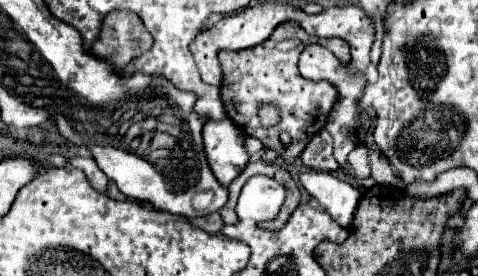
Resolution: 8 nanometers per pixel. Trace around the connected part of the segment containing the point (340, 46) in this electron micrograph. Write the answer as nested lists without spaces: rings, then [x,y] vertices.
[[[329,38],[329,40],[323,40],[323,46],[329,48],[341,60],[341,64],[347,64],[351,60],[351,56],[349,56],[349,44],[345,40]]]

